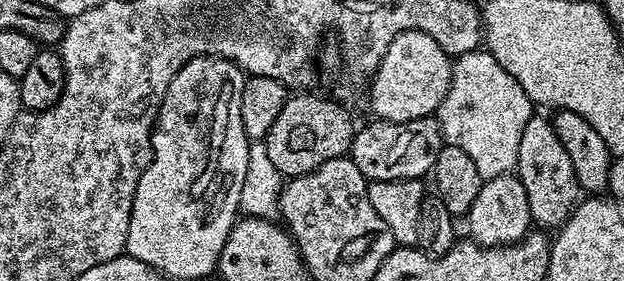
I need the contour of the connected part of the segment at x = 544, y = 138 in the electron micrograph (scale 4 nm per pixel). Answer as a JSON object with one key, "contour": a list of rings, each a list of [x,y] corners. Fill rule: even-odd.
{"contour":[[[535,116],[528,120],[520,136],[516,173],[524,184],[524,192],[528,192],[531,219],[537,225],[539,222],[542,226],[561,227],[580,201],[580,187],[576,172],[572,172],[572,160],[568,160],[568,152],[564,152],[564,144],[560,144],[549,117]]]}

